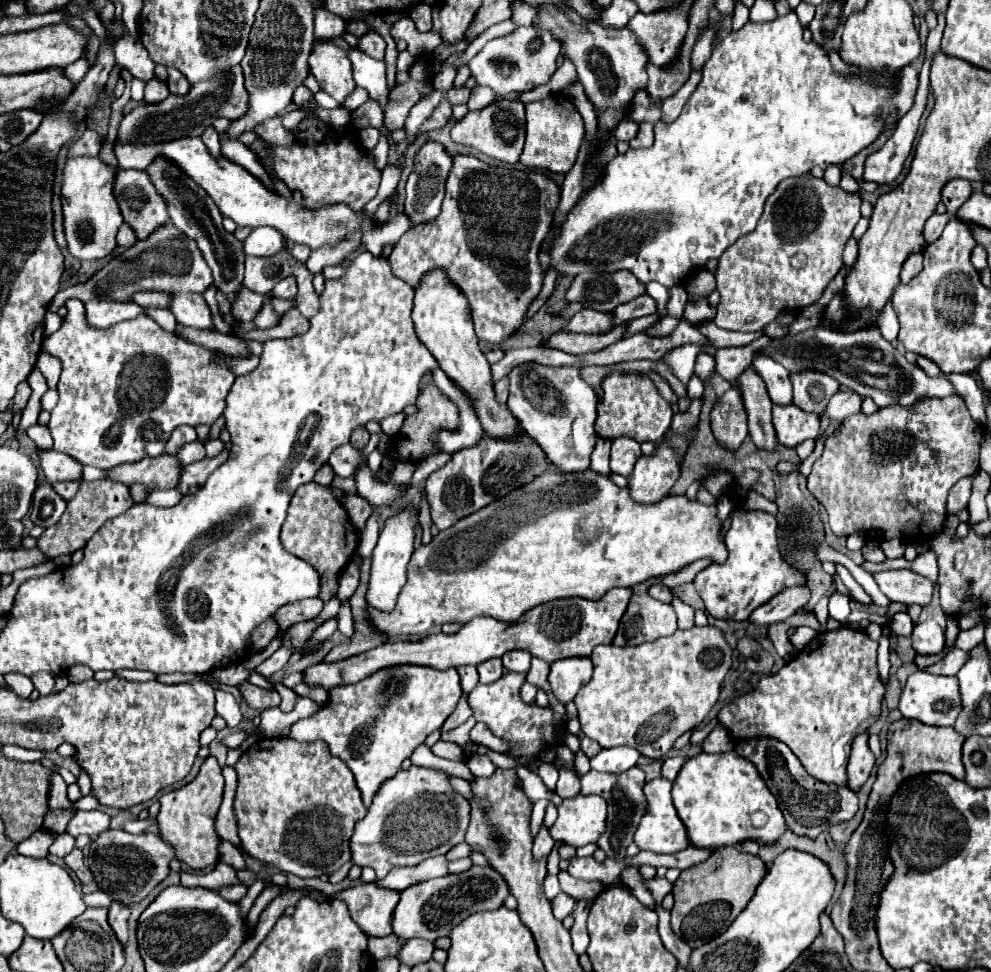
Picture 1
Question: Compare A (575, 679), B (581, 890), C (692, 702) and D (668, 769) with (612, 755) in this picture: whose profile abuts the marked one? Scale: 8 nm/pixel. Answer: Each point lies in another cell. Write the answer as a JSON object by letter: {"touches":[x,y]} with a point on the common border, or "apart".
{"A":"apart","B":"apart","C":{"touches":[626,746]},"D":"apart"}

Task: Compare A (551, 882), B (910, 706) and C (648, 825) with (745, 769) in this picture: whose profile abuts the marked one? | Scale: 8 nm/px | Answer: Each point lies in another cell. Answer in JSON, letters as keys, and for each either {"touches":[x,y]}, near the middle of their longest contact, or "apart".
{"A":"apart","B":"apart","C":{"touches":[678,815]}}

